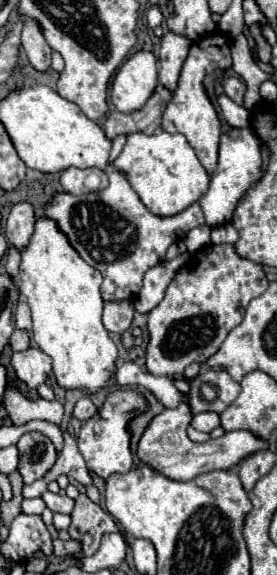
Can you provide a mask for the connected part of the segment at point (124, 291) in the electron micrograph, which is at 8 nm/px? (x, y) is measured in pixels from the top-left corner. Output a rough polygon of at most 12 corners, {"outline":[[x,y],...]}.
{"outline":[[123,172],[45,216],[103,274],[105,302],[133,300],[167,248],[205,224],[199,204],[159,218]]}

